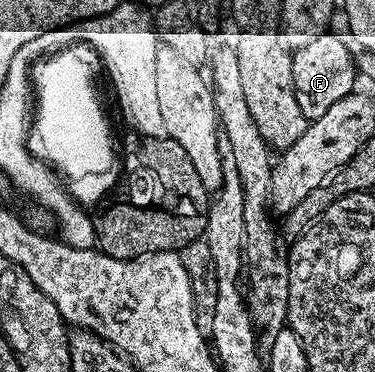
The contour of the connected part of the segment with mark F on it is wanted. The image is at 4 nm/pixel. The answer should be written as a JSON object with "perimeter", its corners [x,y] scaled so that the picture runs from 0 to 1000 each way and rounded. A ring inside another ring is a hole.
{"perimeter":[[[891,81],[859,86],[821,110],[808,129],[781,142],[779,231],[789,253],[789,277],[824,328],[853,317],[893,274],[907,274],[928,250],[947,245],[949,161],[933,129],[891,89]]]}

